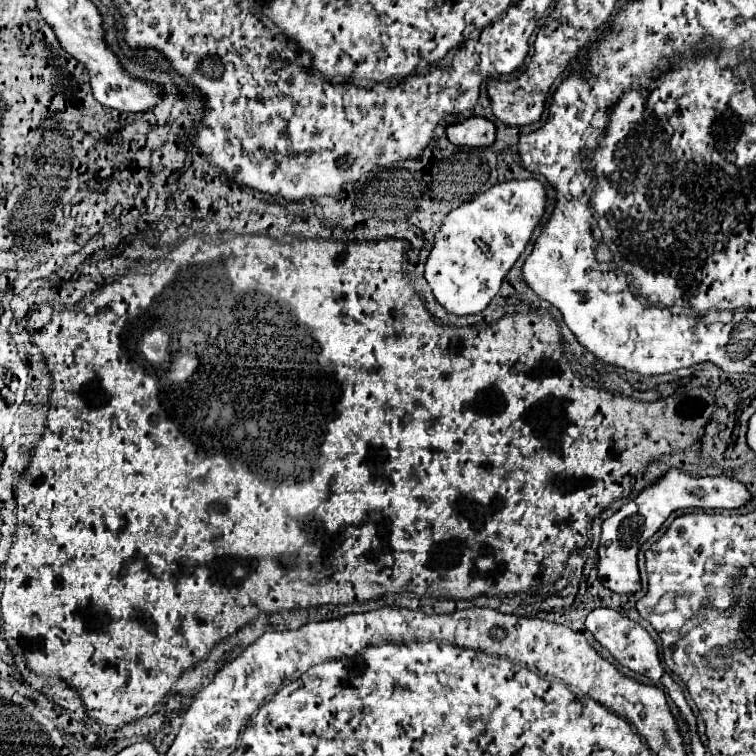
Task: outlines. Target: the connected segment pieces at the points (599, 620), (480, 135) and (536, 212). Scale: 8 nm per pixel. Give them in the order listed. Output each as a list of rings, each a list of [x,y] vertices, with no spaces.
[[[601,607],[601,609],[593,609],[593,611],[587,615],[587,619],[585,619],[585,629],[591,631],[593,637],[601,643],[601,647],[605,647],[605,649],[607,649],[607,651],[609,651],[621,665],[625,665],[625,667],[633,669],[635,673],[647,675],[649,679],[657,681],[657,683],[669,693],[669,697],[673,699],[673,703],[679,707],[681,717],[685,719],[685,723],[689,725],[689,729],[691,729],[693,733],[697,733],[695,717],[693,717],[693,713],[691,713],[691,707],[689,707],[687,701],[685,701],[685,695],[683,695],[681,685],[675,683],[671,677],[663,677],[663,675],[665,675],[665,669],[663,669],[661,663],[659,663],[657,645],[655,645],[653,637],[651,637],[639,623],[631,621],[629,617],[625,617],[625,615],[621,615],[621,613],[613,611],[613,609],[605,609],[605,607]]]
[[[471,117],[467,121],[449,125],[447,137],[453,145],[489,147],[495,141],[495,125],[483,117]]]
[[[511,179],[451,211],[435,235],[435,245],[425,263],[425,279],[435,299],[455,315],[481,313],[527,247],[531,233],[545,215],[545,207],[547,193],[541,181]]]

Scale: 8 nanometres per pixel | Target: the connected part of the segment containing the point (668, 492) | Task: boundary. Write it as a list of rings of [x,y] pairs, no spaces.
[[[673,467],[655,483],[647,485],[633,501],[623,505],[615,515],[603,521],[601,545],[599,545],[599,579],[615,593],[635,593],[641,587],[637,569],[639,547],[655,535],[663,521],[677,509],[737,509],[751,499],[743,483],[725,481],[723,477],[691,477],[689,473]]]

